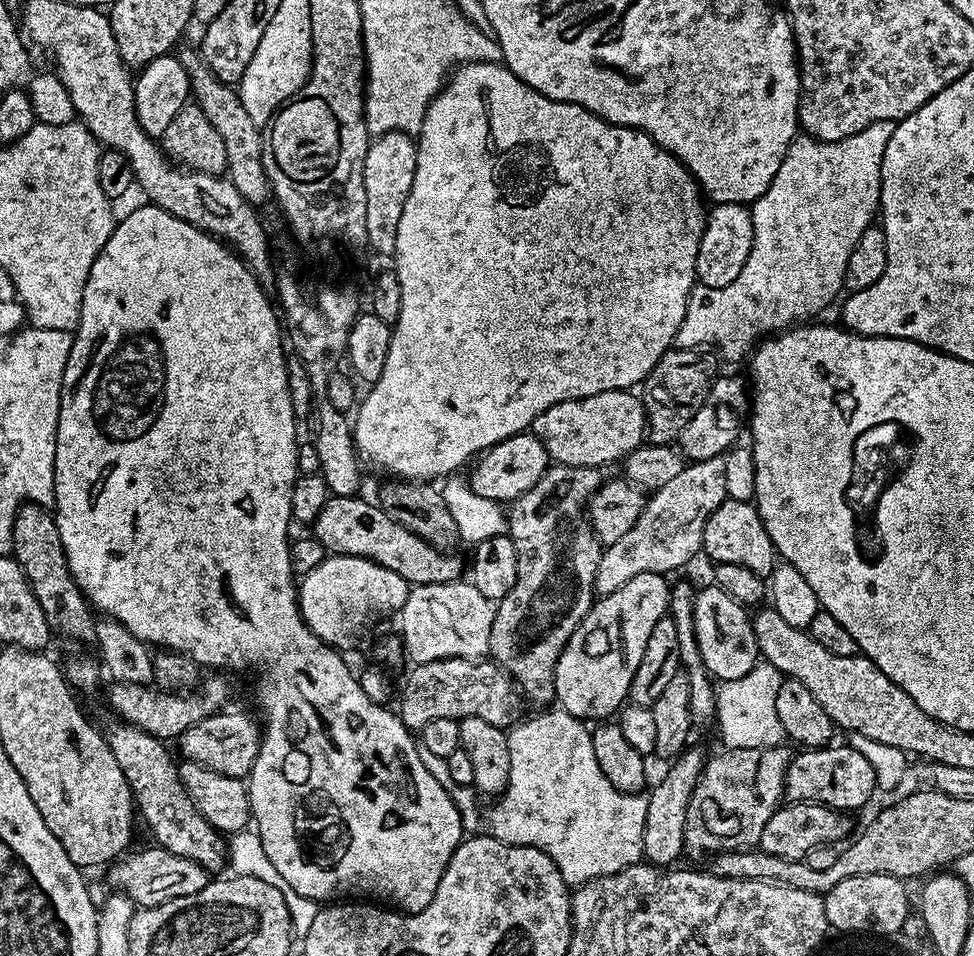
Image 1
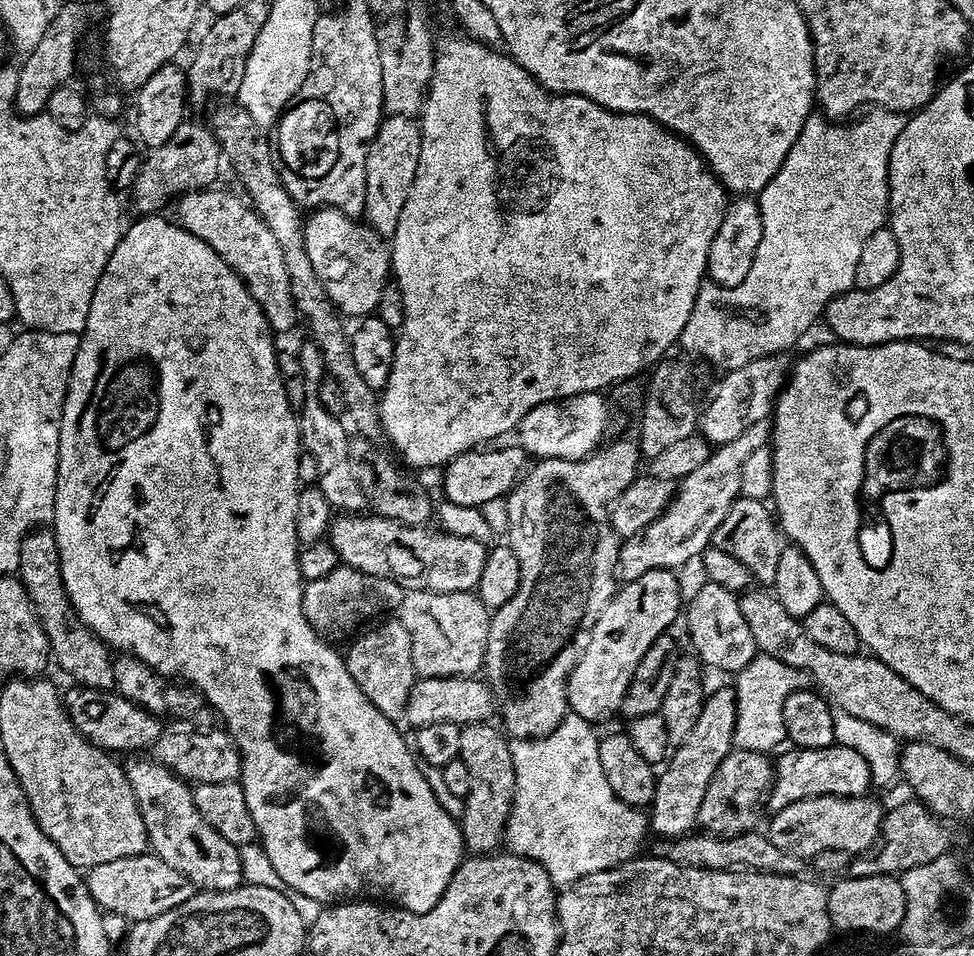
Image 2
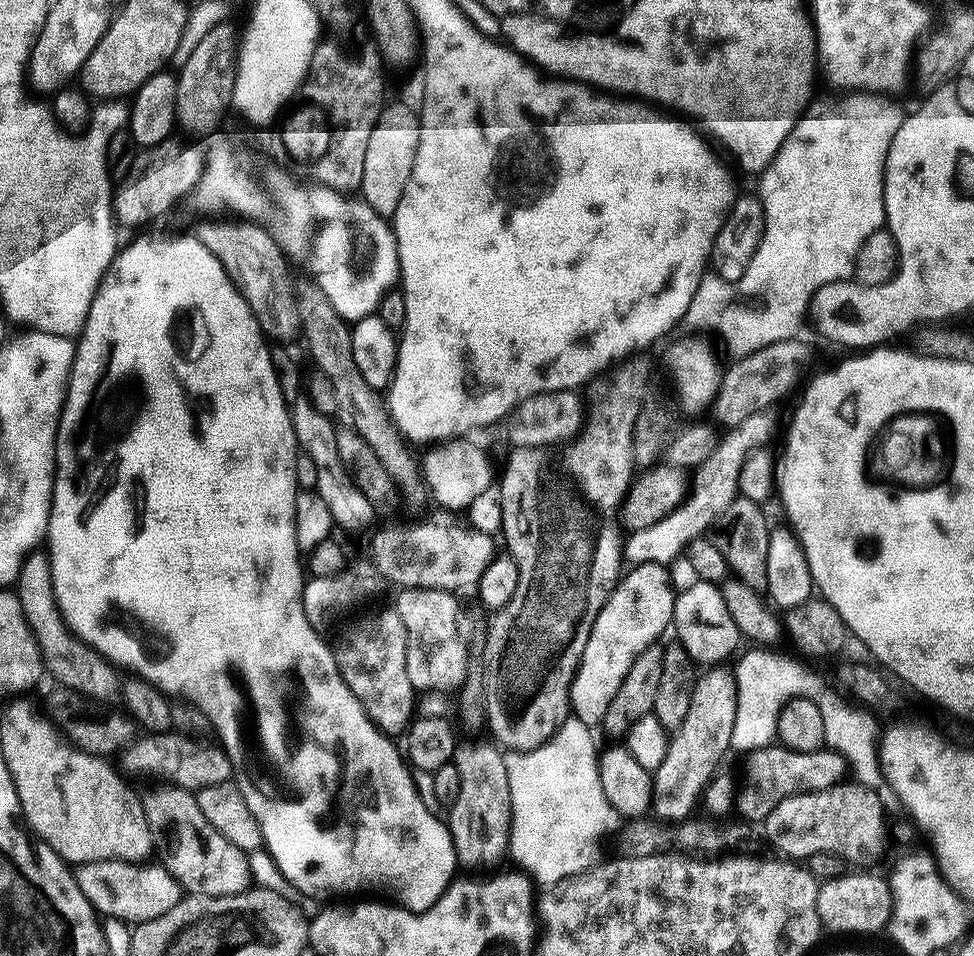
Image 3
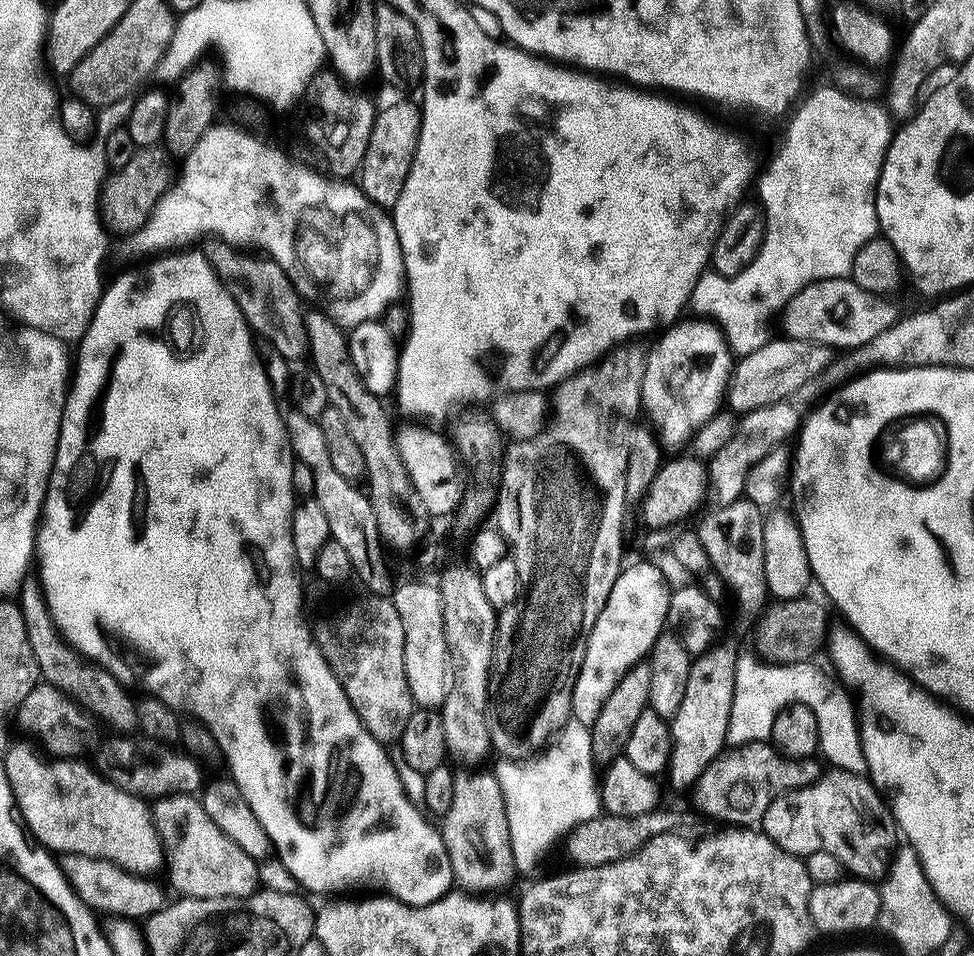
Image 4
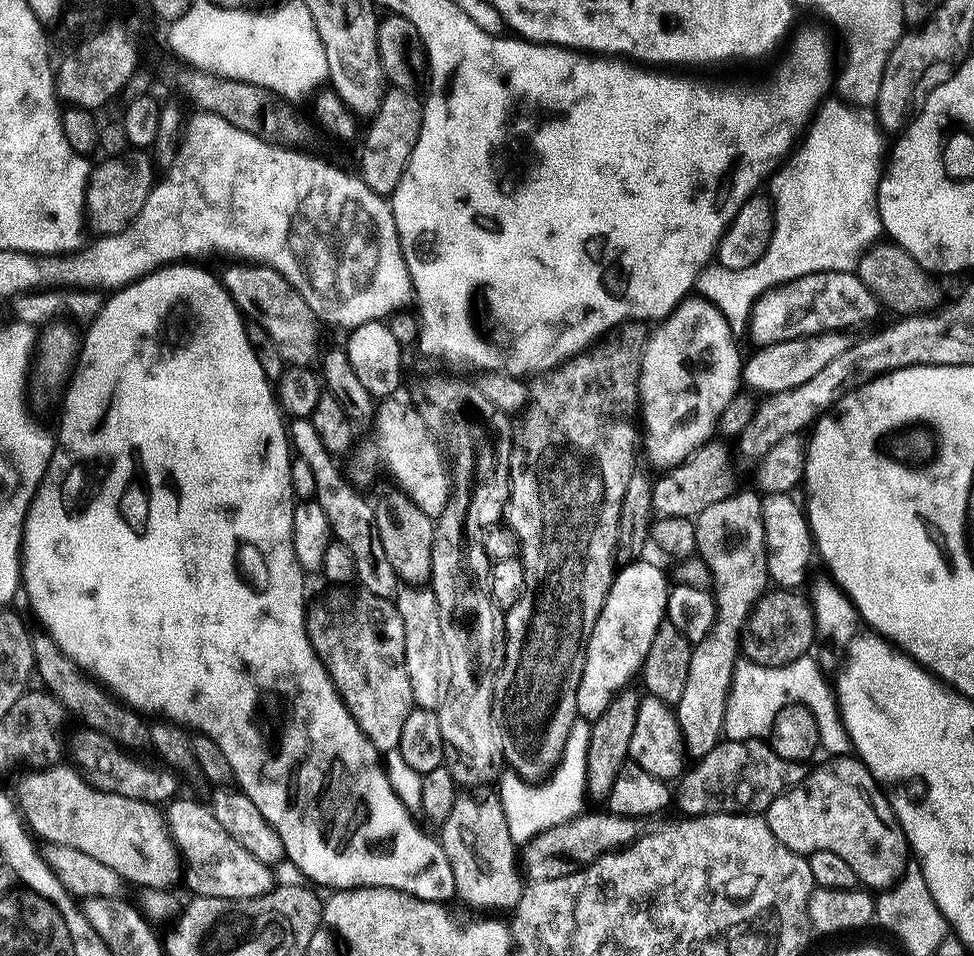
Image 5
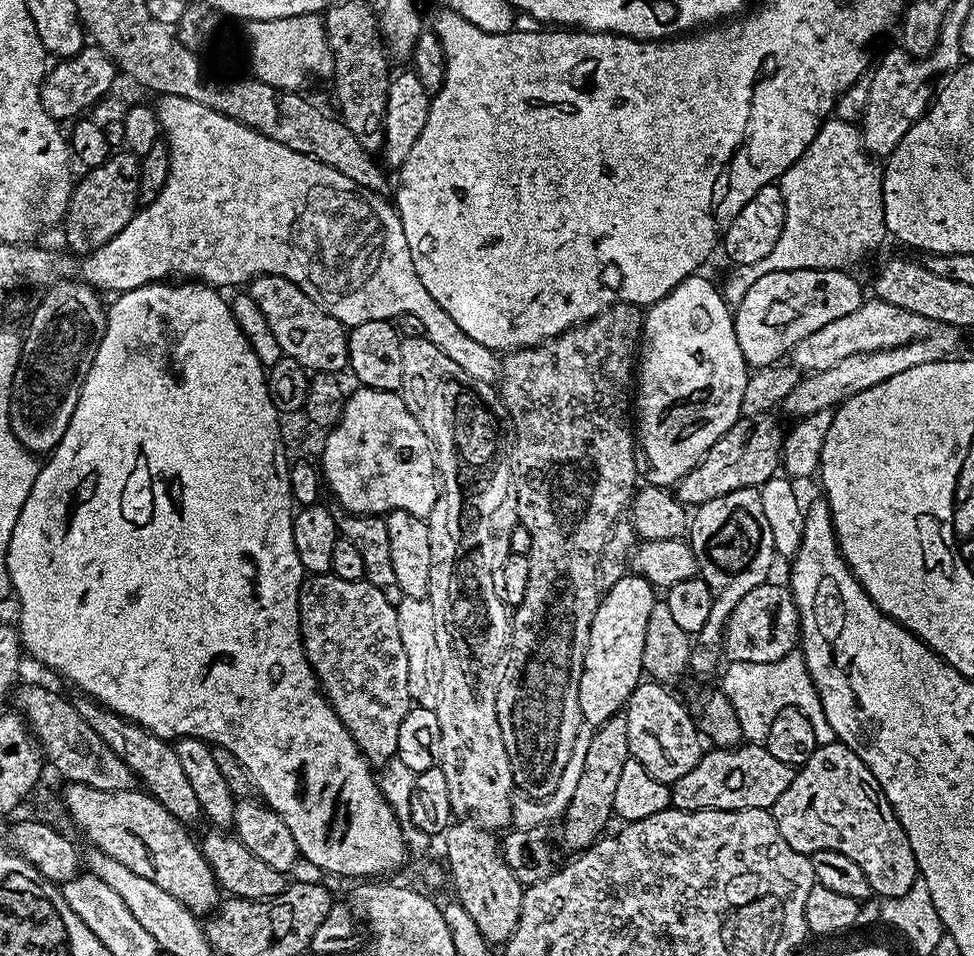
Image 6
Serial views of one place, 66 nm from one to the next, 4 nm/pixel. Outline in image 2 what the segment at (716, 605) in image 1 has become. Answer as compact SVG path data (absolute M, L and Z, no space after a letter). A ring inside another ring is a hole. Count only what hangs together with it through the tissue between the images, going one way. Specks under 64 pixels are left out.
M704 582L700 589L692 596L692 601L687 601L686 616L688 612L688 636L692 639L691 651L698 657L701 665L712 668L721 668L724 672L735 674L741 672L744 667L753 660L758 651L756 649L755 640L750 634L750 628L746 624L746 620L739 612L737 597L731 590L724 588L722 585Z

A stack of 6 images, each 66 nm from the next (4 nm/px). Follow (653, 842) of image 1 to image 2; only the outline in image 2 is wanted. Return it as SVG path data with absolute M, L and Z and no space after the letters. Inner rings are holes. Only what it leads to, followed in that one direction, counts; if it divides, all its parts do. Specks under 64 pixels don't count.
M731 687L716 688L713 692L711 689L705 695L692 729L684 740L675 745L663 765L664 773L661 771L656 777L656 789L650 805L650 828L657 832L657 837L679 838L693 831L707 784L711 782L719 763L734 747L732 734L735 725L735 691Z

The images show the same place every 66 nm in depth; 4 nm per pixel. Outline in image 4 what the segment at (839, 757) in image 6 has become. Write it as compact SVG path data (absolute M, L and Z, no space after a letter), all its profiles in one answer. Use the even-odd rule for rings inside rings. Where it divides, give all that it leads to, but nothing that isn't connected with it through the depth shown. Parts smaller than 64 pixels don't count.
M842 768L825 771L813 784L795 788L793 792L783 792L777 800L770 802L762 821L762 831L792 856L803 858L818 850L826 850L826 854L834 854L834 858L838 858L853 877L869 882L885 879L898 848L896 817L892 815L889 801L867 775Z

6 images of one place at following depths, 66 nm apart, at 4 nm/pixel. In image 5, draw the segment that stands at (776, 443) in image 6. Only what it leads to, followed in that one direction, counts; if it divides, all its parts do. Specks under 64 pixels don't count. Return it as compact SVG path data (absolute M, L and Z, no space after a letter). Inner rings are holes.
M709 442L696 449L688 459L669 468L663 473L661 480L652 485L652 504L657 513L663 517L686 516L695 518L700 512L714 502L722 502L722 498L732 495L732 468L728 465L728 452L720 444Z

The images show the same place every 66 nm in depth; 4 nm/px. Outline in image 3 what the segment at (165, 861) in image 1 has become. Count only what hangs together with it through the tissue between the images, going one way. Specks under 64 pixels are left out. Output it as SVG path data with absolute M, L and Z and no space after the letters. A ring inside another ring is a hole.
M95 860L77 864L74 868L76 885L101 917L122 920L129 926L145 924L166 914L182 898L182 889L168 869L159 863L126 860Z

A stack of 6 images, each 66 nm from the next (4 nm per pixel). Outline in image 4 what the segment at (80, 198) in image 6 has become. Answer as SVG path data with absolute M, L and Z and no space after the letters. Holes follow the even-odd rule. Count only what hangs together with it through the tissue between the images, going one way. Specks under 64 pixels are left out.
M163 147L137 148L134 158L130 158L126 166L109 171L105 175L100 186L98 213L109 233L131 234L141 228L154 205L170 187L167 158L169 159Z

